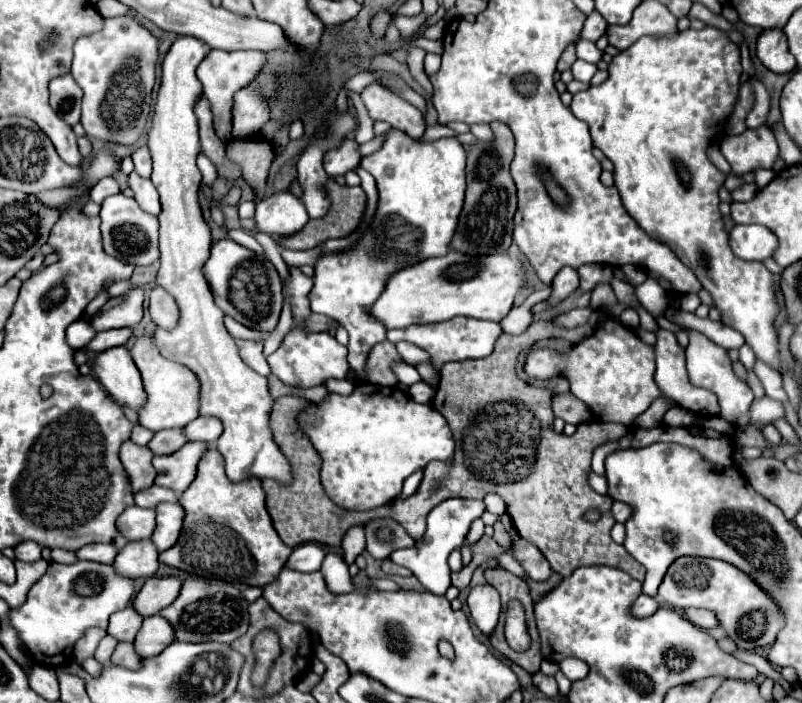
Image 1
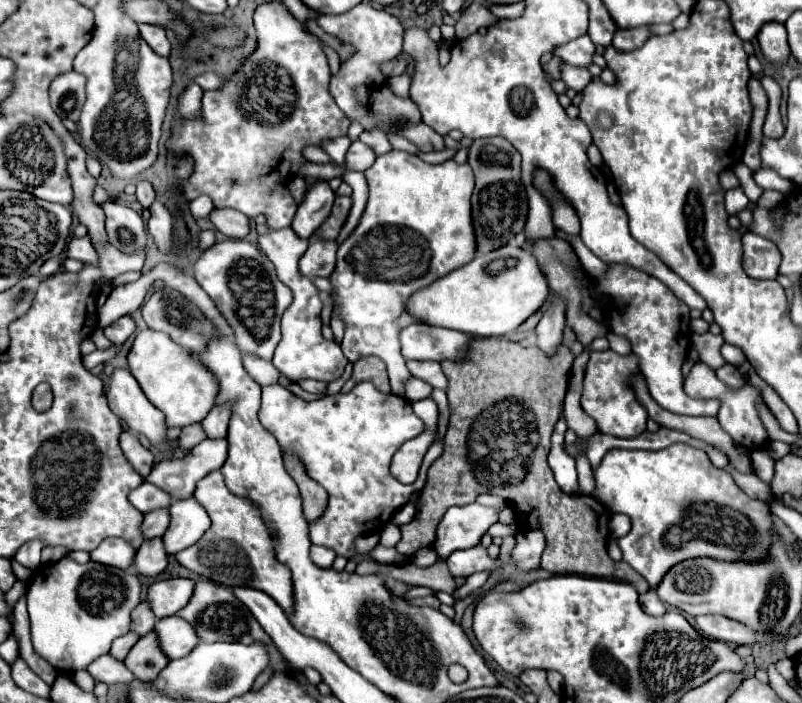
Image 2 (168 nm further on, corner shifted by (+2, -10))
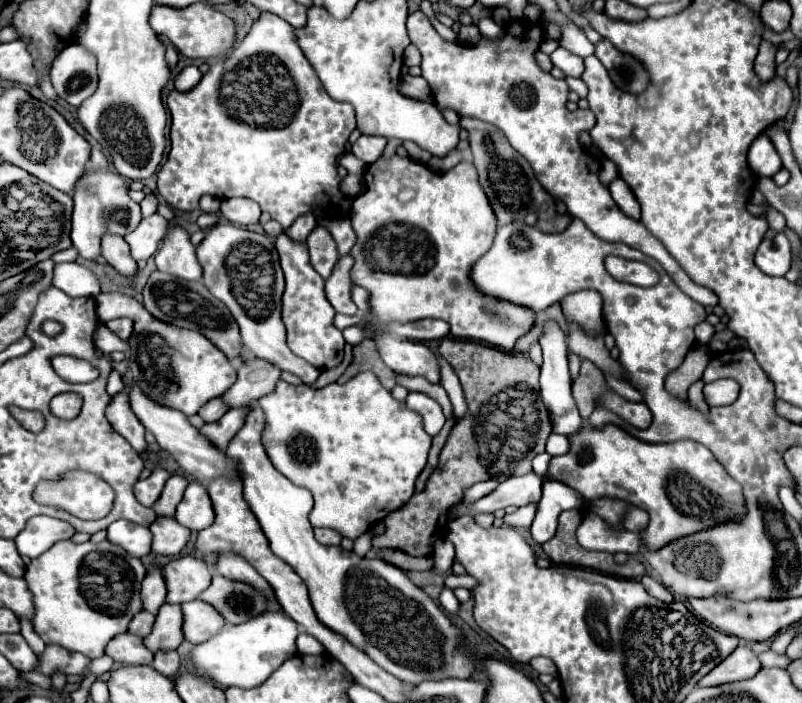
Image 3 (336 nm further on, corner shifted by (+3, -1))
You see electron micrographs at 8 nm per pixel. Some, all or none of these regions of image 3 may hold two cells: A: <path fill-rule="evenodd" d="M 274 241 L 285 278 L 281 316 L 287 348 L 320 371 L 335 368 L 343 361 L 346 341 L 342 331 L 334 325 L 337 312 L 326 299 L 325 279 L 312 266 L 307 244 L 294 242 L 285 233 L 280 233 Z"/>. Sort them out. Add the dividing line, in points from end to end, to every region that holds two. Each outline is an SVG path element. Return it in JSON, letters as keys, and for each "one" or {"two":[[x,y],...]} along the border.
{"A":"one"}

